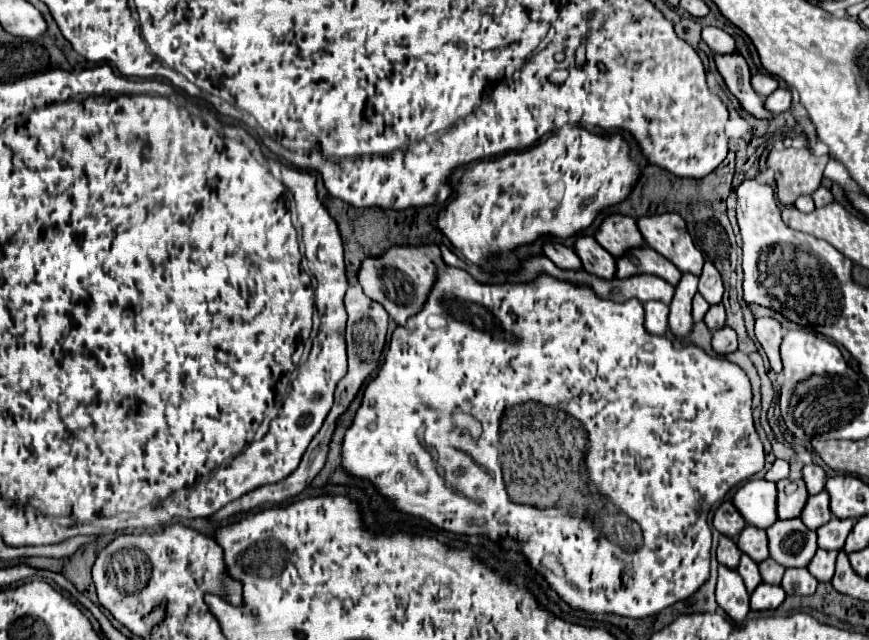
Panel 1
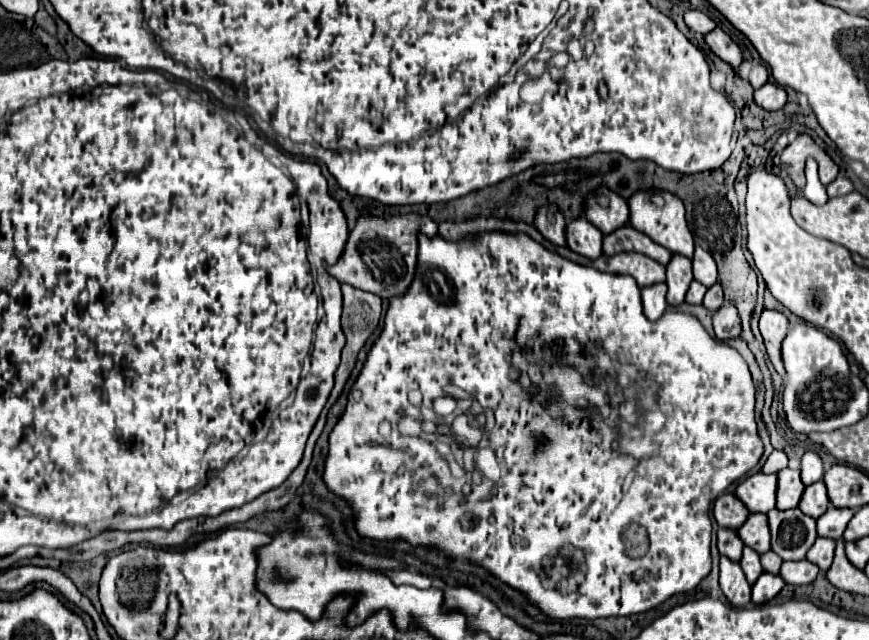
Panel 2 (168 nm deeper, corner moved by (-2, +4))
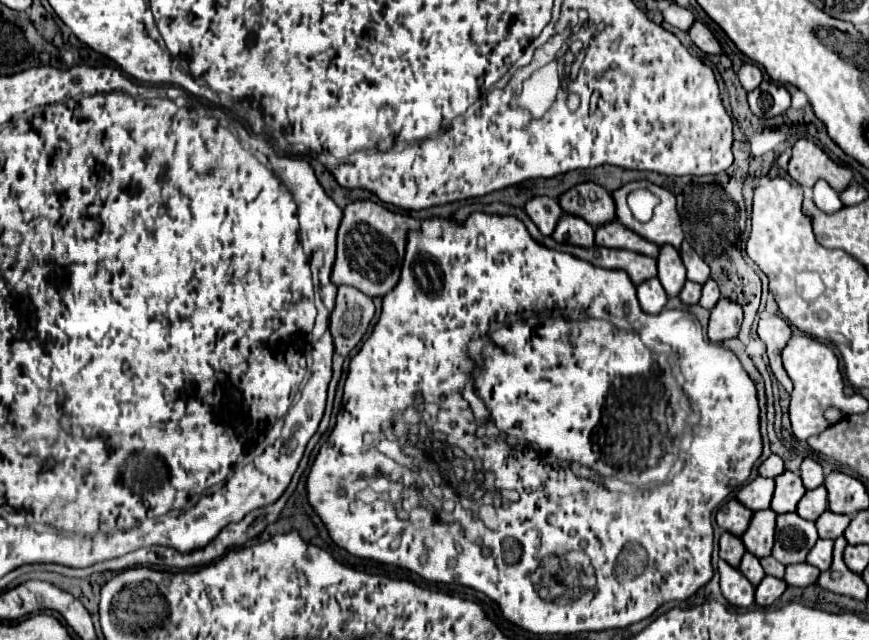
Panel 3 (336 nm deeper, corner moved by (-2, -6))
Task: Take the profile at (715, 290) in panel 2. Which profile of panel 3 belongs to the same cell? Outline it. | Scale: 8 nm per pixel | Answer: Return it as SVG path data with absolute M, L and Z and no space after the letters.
M706 280L706 284L702 284L702 298L700 298L700 304L702 304L704 308L712 310L718 300L720 300L718 284L716 284L714 280Z

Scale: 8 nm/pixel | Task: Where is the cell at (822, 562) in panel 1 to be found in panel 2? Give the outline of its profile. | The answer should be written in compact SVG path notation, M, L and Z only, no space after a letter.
M816 538L814 546L808 550L806 558L816 564L822 572L826 572L830 566L832 566L832 558L834 558L834 548L836 548L836 542L830 540L830 538Z

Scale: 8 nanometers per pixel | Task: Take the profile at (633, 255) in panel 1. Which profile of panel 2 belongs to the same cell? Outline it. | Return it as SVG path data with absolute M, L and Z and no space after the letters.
M624 226L620 230L616 230L614 234L604 236L604 256L612 256L612 254L622 254L622 252L642 252L650 258L654 258L656 262L660 262L662 266L666 266L672 258L672 254L658 246L654 240L650 240L646 234L634 230L632 226Z

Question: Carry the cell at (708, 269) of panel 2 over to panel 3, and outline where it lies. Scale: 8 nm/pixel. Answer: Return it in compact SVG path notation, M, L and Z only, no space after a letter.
M688 242L682 244L682 248L680 248L680 258L682 258L684 266L686 266L686 276L688 276L688 280L698 282L698 284L704 284L704 282L710 278L710 268L708 268L708 264L696 254L696 250L694 250Z

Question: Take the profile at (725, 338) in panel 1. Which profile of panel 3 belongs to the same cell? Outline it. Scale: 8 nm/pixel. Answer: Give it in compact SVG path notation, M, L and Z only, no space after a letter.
M720 298L718 304L710 312L708 338L712 342L722 342L728 338L736 338L742 324L742 308L738 302L730 298Z

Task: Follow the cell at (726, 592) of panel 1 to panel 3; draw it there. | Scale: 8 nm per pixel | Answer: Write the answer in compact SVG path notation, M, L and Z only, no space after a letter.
M718 560L718 572L720 572L720 588L724 598L732 606L748 608L754 604L754 586L738 568L732 568L728 562Z

